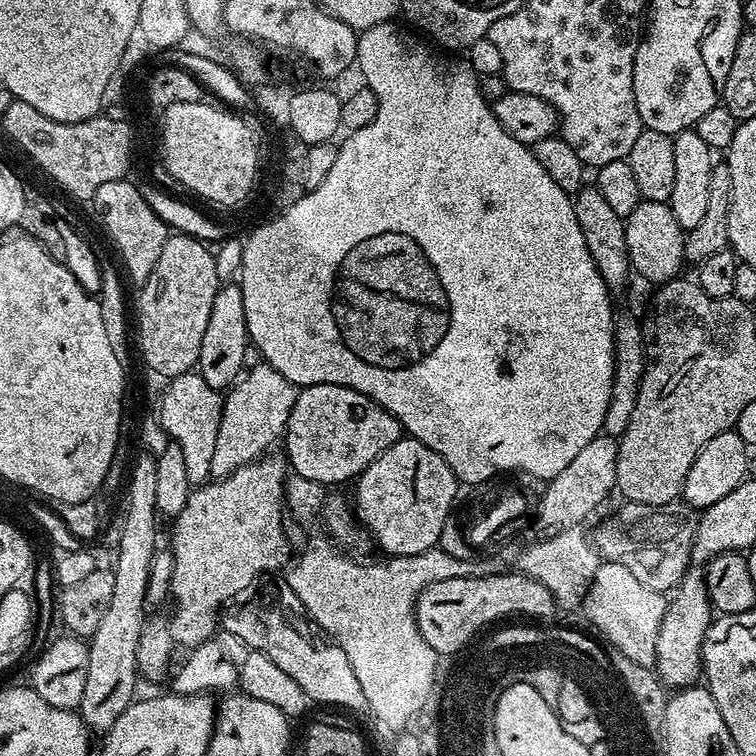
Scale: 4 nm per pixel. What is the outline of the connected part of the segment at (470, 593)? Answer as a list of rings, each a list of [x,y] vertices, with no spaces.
[[[501,570],[494,576],[482,578],[446,578],[422,589],[416,599],[416,621],[437,657],[444,658],[462,651],[475,638],[476,632],[495,620],[504,620],[507,616],[548,616],[552,608],[552,595],[542,582],[519,570]]]

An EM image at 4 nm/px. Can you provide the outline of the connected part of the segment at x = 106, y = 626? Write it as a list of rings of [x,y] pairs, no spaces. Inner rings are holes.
[[[141,454],[130,464],[130,475],[126,480],[128,497],[124,500],[124,517],[120,520],[120,557],[114,563],[114,595],[110,598],[110,607],[102,618],[98,630],[87,641],[88,665],[86,666],[86,690],[78,715],[93,733],[107,734],[118,722],[118,714],[132,705],[138,681],[136,651],[138,642],[144,634],[146,619],[144,608],[148,604],[146,586],[150,578],[152,559],[156,557],[156,457]]]

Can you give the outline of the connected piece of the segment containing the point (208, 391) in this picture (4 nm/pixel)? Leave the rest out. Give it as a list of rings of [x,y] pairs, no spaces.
[[[197,371],[184,372],[173,377],[160,399],[158,417],[169,439],[179,445],[186,460],[187,477],[193,484],[205,483],[209,479],[210,461],[217,442],[217,430],[220,425],[223,397],[221,393],[206,385]]]

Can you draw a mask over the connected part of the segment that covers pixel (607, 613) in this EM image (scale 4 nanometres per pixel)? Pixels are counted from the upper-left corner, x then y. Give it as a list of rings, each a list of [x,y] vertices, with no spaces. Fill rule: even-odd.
[[[603,561],[600,564],[580,605],[585,620],[610,642],[613,649],[645,667],[655,663],[654,642],[666,608],[667,599],[663,593],[643,586],[626,566],[612,561]]]

